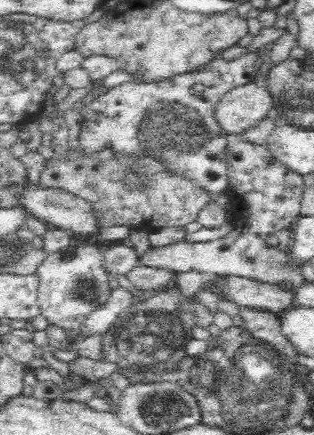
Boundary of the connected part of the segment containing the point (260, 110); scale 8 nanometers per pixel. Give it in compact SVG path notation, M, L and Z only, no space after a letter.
M255 82L234 87L215 107L215 118L227 136L242 134L268 115L273 107L272 94Z

